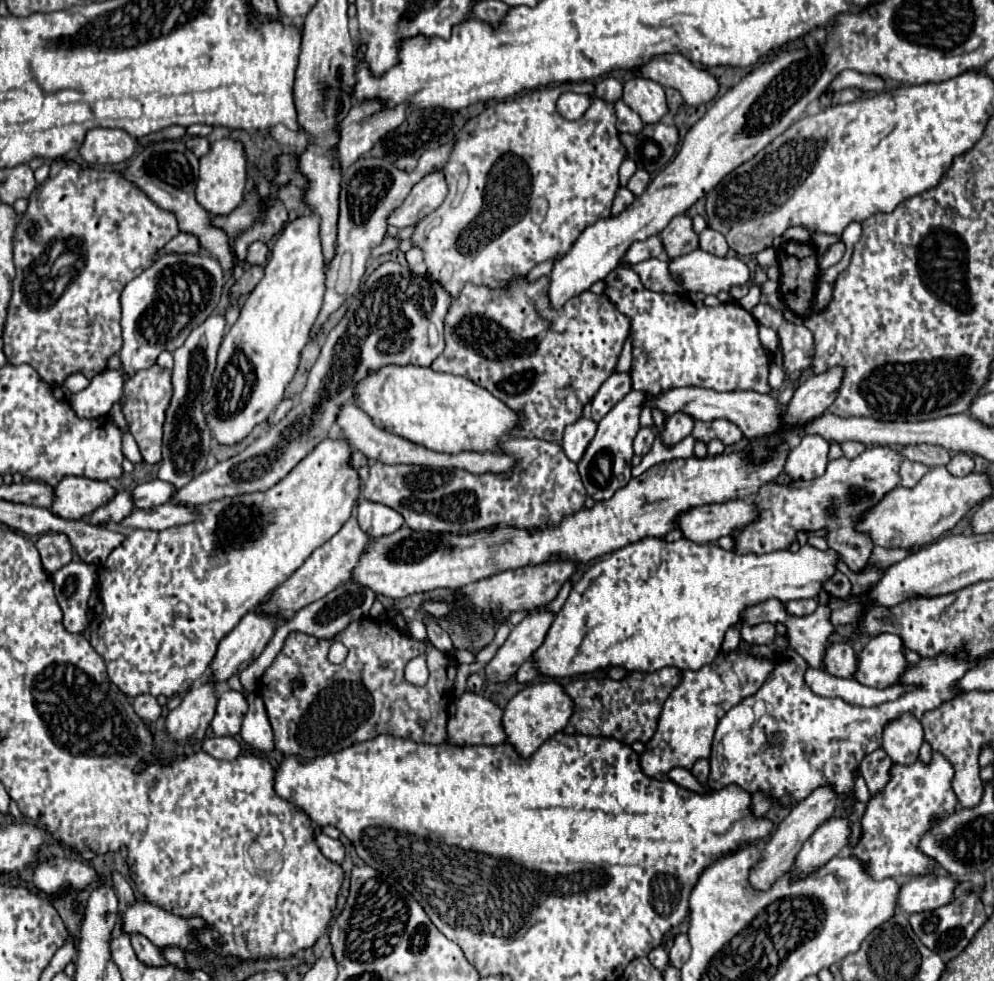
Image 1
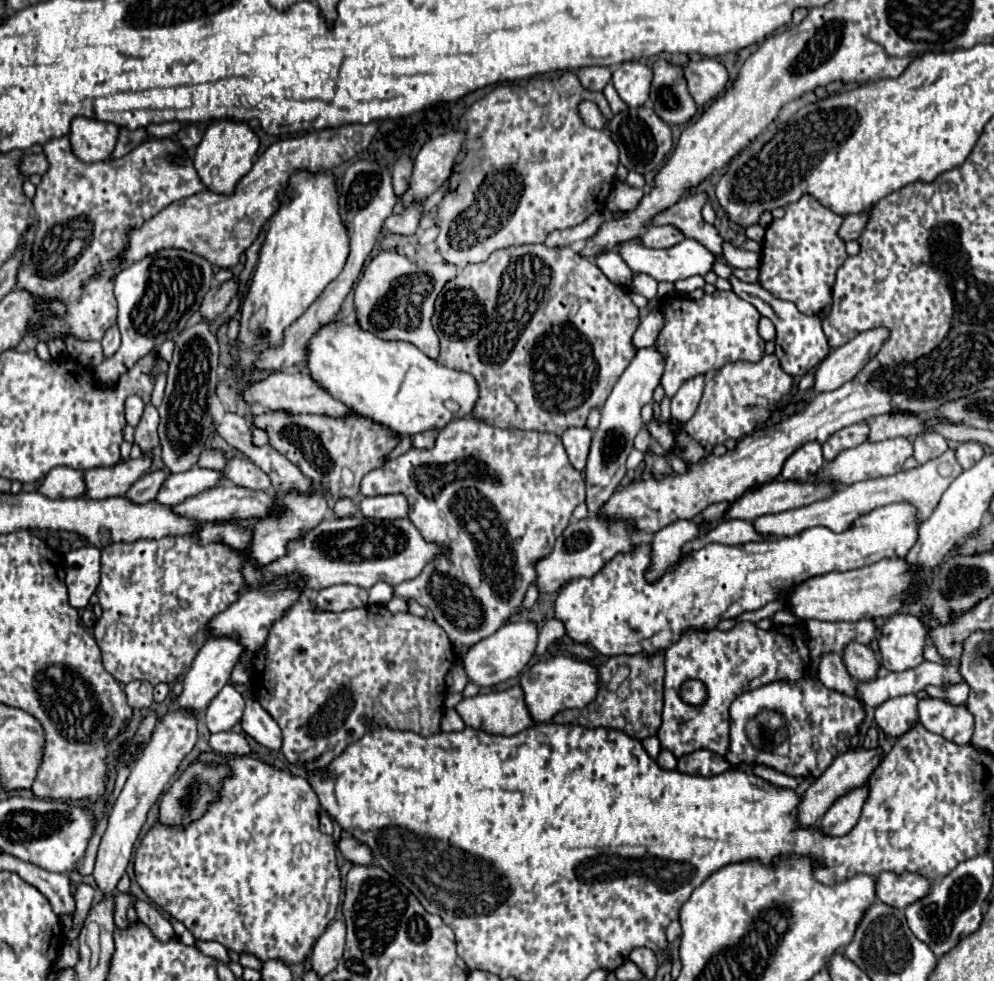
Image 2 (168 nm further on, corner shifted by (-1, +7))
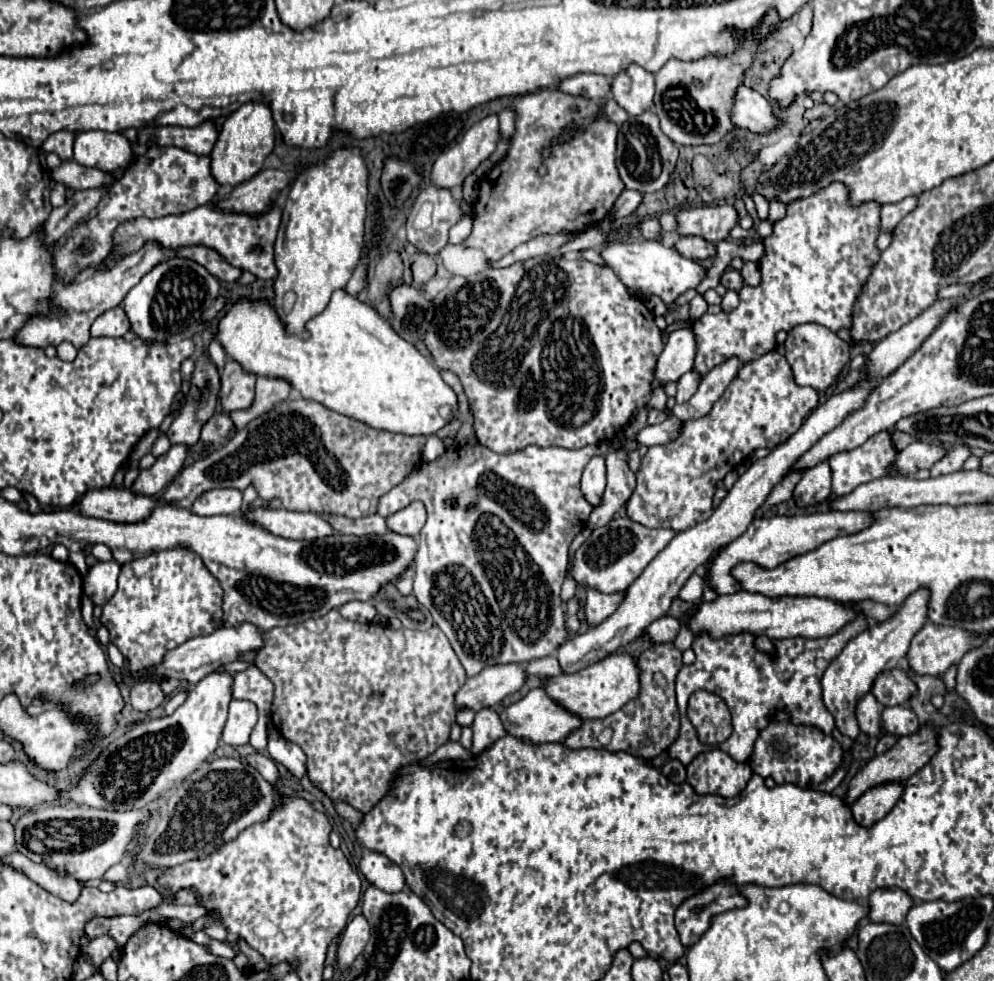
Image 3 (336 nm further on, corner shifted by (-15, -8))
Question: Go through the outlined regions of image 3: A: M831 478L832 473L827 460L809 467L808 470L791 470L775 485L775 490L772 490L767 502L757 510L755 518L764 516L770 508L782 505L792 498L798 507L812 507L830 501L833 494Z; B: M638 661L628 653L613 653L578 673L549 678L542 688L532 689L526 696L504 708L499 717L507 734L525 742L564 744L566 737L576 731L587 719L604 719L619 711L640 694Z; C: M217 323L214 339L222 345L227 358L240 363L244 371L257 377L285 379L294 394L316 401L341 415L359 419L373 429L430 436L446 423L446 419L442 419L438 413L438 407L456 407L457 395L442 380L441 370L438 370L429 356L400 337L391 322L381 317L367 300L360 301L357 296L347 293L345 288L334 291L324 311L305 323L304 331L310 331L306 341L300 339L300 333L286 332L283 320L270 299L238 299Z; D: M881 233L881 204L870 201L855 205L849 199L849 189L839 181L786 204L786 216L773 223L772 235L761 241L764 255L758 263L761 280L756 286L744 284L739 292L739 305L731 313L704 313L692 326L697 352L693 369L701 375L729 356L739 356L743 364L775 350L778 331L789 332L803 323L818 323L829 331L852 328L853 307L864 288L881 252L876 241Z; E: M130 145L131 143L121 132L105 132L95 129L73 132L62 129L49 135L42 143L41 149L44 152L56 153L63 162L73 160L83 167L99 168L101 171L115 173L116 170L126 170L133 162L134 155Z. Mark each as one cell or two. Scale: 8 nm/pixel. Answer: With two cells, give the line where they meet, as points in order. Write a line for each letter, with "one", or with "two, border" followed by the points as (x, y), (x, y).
A: two, border (807, 470), (793, 487), (792, 497)
B: two, border (544, 687), (551, 698), (577, 714), (583, 721)
C: one
D: one
E: two, border (75, 132), (72, 141), (71, 159)

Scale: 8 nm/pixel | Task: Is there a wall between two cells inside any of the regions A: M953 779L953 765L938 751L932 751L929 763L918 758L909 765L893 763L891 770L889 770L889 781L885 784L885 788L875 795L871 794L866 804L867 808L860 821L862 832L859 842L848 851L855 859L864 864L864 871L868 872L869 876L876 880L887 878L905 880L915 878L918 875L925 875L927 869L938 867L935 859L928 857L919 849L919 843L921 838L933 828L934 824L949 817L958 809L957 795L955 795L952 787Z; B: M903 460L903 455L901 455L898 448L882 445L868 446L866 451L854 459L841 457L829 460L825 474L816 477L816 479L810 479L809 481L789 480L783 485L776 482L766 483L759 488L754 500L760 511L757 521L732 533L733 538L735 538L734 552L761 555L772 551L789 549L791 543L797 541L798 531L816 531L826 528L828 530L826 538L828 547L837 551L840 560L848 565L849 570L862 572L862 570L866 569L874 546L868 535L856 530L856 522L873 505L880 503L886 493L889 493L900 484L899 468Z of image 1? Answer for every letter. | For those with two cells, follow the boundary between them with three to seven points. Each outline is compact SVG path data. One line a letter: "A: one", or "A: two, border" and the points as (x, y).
A: one
B: one

